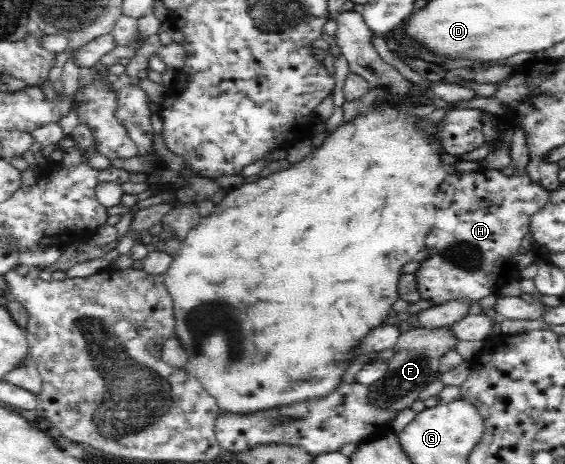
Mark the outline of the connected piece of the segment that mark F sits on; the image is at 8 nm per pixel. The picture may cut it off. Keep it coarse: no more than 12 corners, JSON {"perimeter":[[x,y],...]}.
{"perimeter":[[452,326],[400,333],[377,402],[410,408],[460,339]]}

